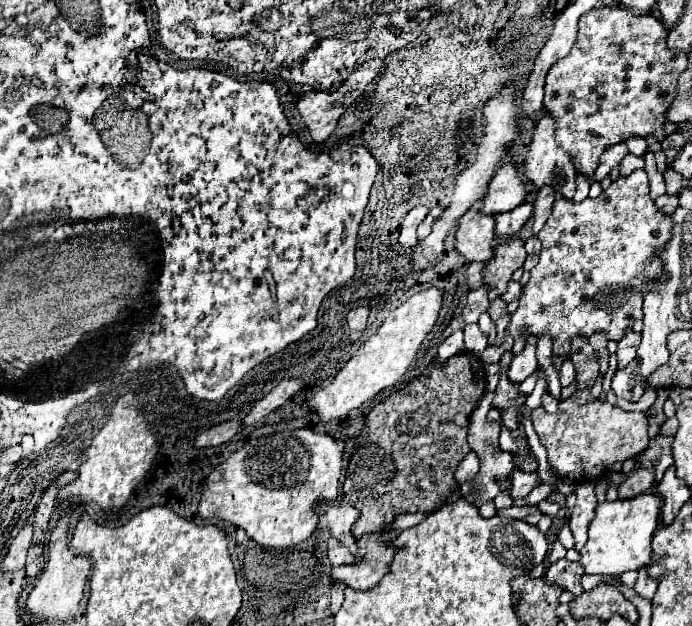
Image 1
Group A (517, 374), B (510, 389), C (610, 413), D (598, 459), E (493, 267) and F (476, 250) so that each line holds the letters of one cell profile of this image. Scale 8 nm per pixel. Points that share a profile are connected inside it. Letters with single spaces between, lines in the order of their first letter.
A
B
C D
E
F

